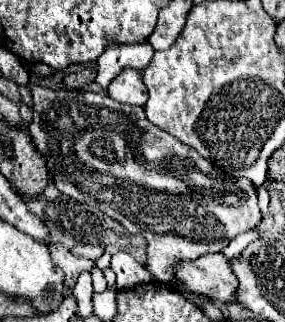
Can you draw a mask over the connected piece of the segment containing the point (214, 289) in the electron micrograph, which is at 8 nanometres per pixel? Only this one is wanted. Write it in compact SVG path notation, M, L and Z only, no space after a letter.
M204 254L196 260L178 260L174 264L174 282L184 292L198 292L216 302L234 302L236 276L228 270L228 258L222 254Z

